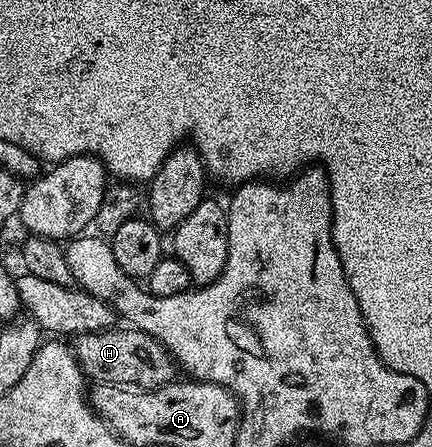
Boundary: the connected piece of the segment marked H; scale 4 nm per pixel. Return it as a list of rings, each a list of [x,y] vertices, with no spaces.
[[[119,328],[81,333],[74,338],[73,352],[84,378],[100,385],[125,385],[136,389],[160,389],[176,380],[177,366],[171,352],[156,337],[140,329]]]

